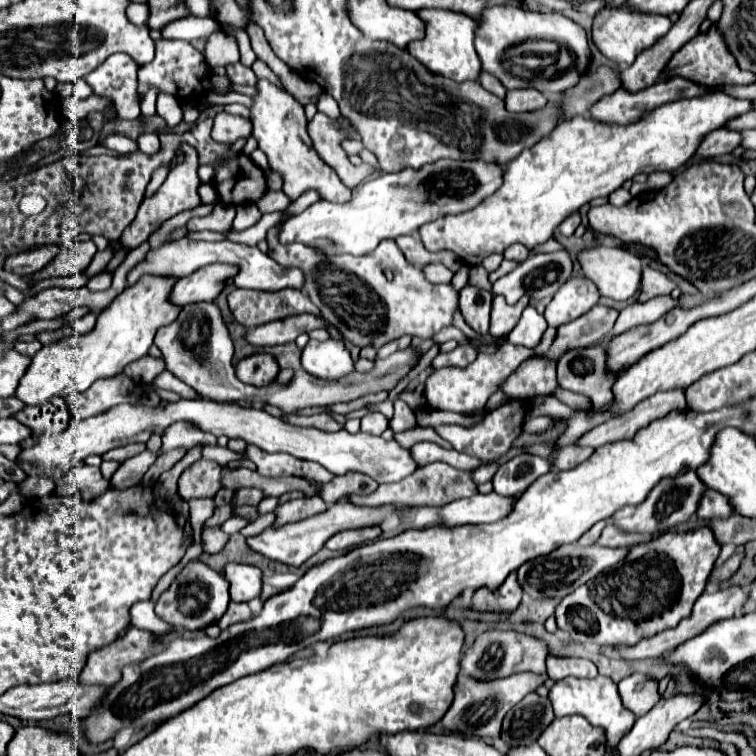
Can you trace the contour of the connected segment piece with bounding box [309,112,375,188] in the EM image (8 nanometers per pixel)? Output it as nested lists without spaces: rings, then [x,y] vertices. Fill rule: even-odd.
[[[317,112],[309,122],[309,136],[317,154],[339,174],[343,184],[349,188],[357,188],[361,180],[365,180],[375,170],[371,166],[353,166],[349,162],[349,156],[343,150],[341,142],[351,140],[355,134],[359,132],[355,132],[355,126],[351,126],[343,116],[329,118]]]

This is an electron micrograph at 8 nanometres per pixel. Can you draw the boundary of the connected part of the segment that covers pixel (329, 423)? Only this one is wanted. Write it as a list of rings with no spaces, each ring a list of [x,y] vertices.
[[[319,412],[319,414],[313,414],[313,416],[297,416],[297,414],[289,414],[289,416],[283,416],[285,420],[289,420],[291,424],[301,424],[301,426],[315,426],[315,428],[323,428],[323,430],[331,430],[335,428],[335,422],[331,418],[329,412]]]

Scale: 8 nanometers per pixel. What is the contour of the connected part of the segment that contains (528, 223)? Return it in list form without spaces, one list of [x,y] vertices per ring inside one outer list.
[[[715,92],[669,102],[629,126],[607,126],[585,116],[573,116],[563,120],[551,136],[513,158],[495,194],[467,212],[443,216],[421,226],[419,238],[429,252],[451,250],[469,266],[481,264],[489,254],[503,252],[515,242],[533,250],[547,242],[555,234],[555,228],[583,204],[597,196],[609,196],[635,174],[677,170],[693,156],[707,132],[721,128],[727,120],[749,108],[749,100]]]

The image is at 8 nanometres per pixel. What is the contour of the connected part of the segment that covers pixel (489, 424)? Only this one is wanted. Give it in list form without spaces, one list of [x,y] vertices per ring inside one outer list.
[[[507,400],[503,406],[491,410],[485,420],[481,420],[479,424],[475,426],[469,426],[469,428],[463,428],[463,426],[437,426],[437,434],[441,438],[445,438],[457,452],[465,452],[469,456],[475,456],[479,460],[493,460],[493,458],[499,458],[503,456],[513,440],[521,434],[521,428],[523,428],[523,414],[527,410],[527,400]]]

